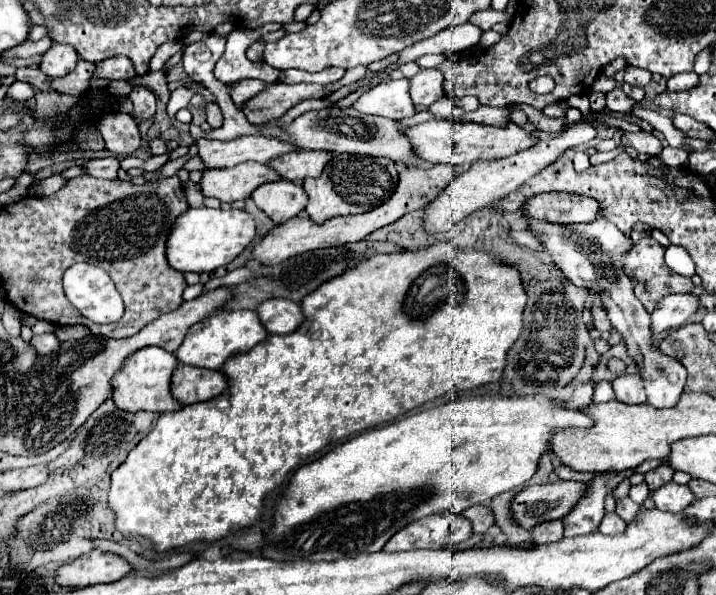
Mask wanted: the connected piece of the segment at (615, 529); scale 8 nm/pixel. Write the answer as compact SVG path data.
M606 513L598 531L600 533L624 533L626 531L626 523L616 513Z

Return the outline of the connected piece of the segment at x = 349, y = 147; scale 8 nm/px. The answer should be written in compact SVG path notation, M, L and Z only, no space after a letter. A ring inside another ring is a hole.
M322 109L322 111L308 111L296 117L290 125L282 125L284 135L292 135L300 147L314 151L334 151L334 153L352 153L352 155L368 155L368 157L386 157L394 163L402 163L406 167L420 167L424 161L412 151L408 137L404 135L402 127L394 119L374 117L374 115L360 115L356 109Z

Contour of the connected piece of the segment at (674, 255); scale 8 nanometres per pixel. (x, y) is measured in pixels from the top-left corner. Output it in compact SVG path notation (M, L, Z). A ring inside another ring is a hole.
M670 245L666 249L666 265L680 273L680 275L686 275L686 277L692 277L694 275L694 263L690 259L688 253L682 251L682 247L676 247L676 245Z

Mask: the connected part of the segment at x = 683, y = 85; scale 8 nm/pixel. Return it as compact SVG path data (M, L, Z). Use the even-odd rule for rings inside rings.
M680 73L680 75L668 79L668 89L670 89L670 91L690 89L690 87L694 87L694 85L696 85L696 83L690 83L690 81L688 81L688 73Z

